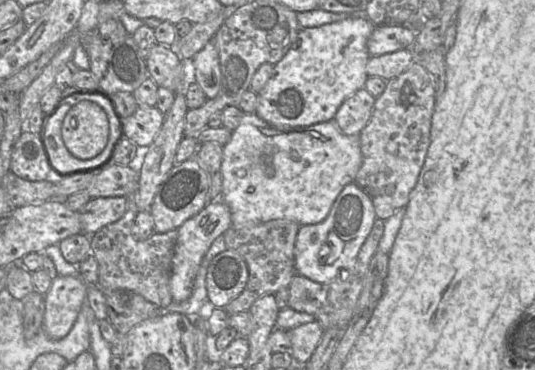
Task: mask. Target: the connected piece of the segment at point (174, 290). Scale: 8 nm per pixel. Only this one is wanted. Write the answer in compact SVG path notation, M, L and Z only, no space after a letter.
M219 199L208 202L197 215L187 219L177 229L178 238L174 247L170 275L170 292L174 302L182 302L191 296L203 257L214 240L224 234L231 225L231 210L224 201Z

